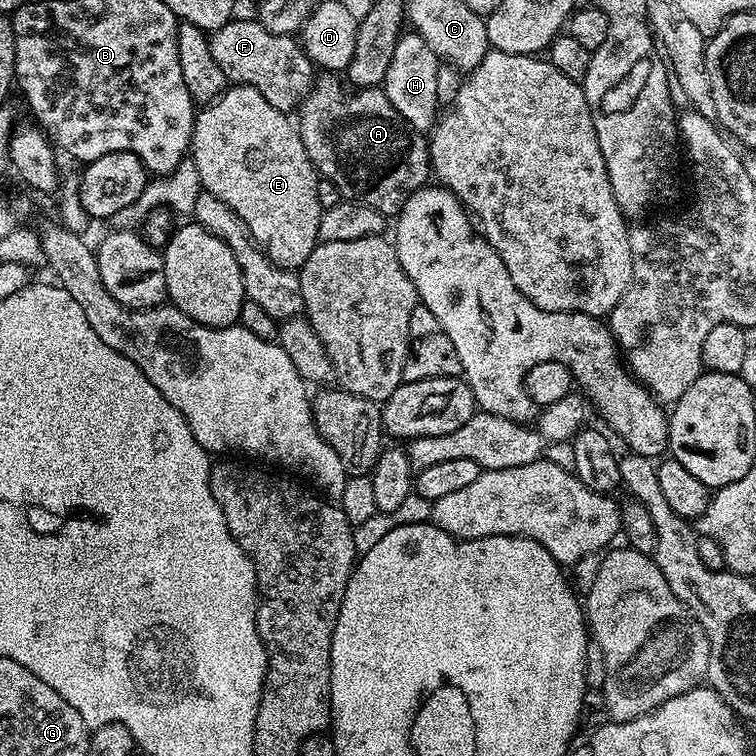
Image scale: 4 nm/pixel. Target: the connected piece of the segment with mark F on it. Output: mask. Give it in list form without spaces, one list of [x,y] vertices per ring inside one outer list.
[[[233,18],[226,26],[208,36],[210,54],[214,54],[214,62],[222,69],[222,74],[232,84],[248,84],[270,106],[274,106],[285,114],[299,109],[314,83],[314,65],[304,53],[299,43],[295,44],[292,36],[279,36],[266,26],[260,24],[259,19],[239,20]]]

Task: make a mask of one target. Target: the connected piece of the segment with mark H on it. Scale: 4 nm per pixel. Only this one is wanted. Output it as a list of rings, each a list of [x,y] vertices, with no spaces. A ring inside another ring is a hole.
[[[415,30],[405,31],[398,46],[394,46],[394,58],[390,58],[390,70],[386,70],[382,87],[394,110],[398,110],[398,114],[402,114],[404,121],[416,132],[428,134],[436,127],[439,105],[438,72],[441,65],[440,57],[434,54],[434,50],[430,50],[430,46],[426,46],[426,42]]]

